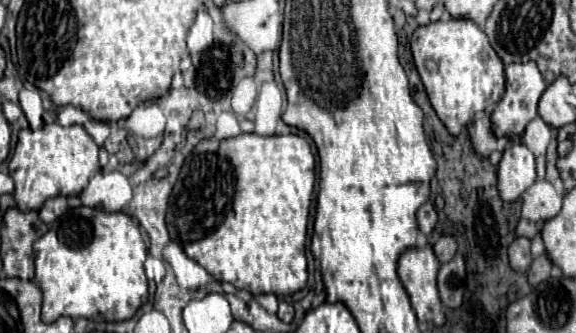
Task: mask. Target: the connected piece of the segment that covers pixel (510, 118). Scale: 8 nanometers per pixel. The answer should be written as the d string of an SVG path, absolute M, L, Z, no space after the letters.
M535 61L507 65L505 77L507 91L491 117L495 135L511 135L513 129L523 125L523 117L535 117L537 101L547 87Z

